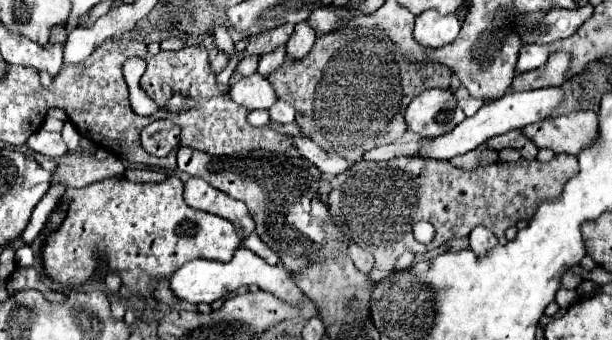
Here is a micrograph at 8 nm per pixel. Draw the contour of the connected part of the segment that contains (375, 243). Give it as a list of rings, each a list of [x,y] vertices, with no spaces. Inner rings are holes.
[[[557,154],[551,162],[539,162],[539,160],[517,160],[511,164],[491,164],[483,166],[477,170],[461,170],[451,166],[447,160],[431,160],[431,158],[393,158],[387,162],[367,162],[359,160],[345,172],[337,174],[331,178],[331,194],[327,200],[327,210],[335,224],[343,230],[343,234],[359,244],[361,248],[369,250],[375,256],[375,270],[371,280],[383,280],[387,274],[393,270],[396,260],[403,252],[429,252],[439,248],[441,244],[453,240],[453,238],[463,238],[469,236],[469,232],[475,226],[485,226],[489,228],[497,238],[505,236],[507,224],[509,228],[515,226],[519,220],[531,220],[537,206],[545,200],[559,198],[563,192],[563,186],[569,182],[579,172],[579,162],[575,156],[569,154]],[[513,198],[523,198],[525,202],[511,202]],[[425,220],[435,226],[435,236],[429,244],[421,244],[413,240],[413,224]]]

